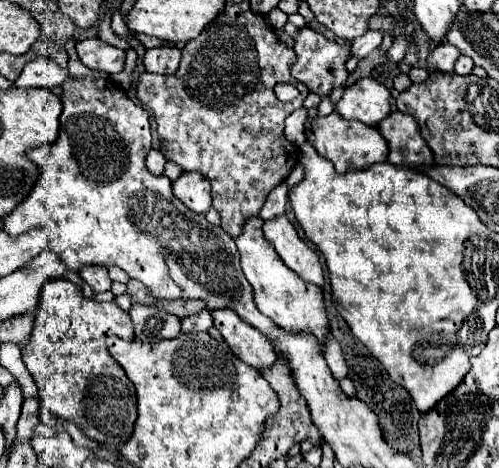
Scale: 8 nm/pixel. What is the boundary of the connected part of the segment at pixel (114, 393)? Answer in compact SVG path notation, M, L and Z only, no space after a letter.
M47 281L41 291L41 307L35 315L31 339L21 349L23 363L39 387L39 417L46 424L46 409L59 419L71 421L81 431L111 449L121 447L133 433L137 421L135 387L123 367L107 351L107 335L133 339L129 315L115 303L87 299L83 291L67 281Z

